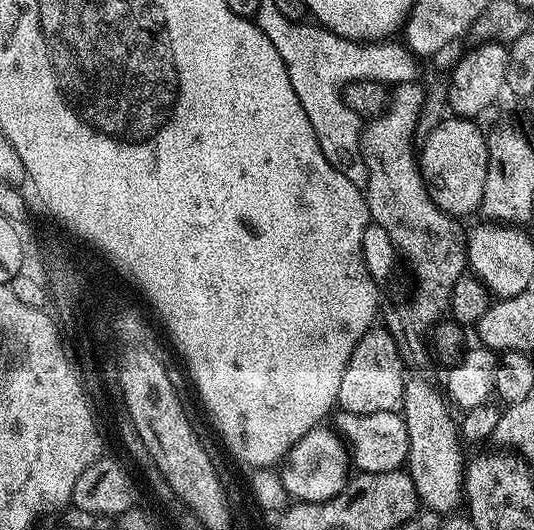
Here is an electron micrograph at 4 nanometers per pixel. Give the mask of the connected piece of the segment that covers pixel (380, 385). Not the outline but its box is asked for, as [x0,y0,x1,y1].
[337,327,407,414]

